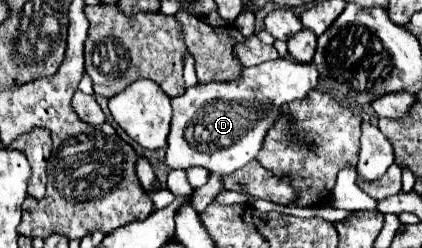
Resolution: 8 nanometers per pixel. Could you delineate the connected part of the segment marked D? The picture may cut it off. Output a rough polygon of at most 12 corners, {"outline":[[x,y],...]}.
{"outline":[[289,58],[171,100],[165,164],[203,166],[203,212],[221,176],[263,148],[277,108],[315,90]]}

